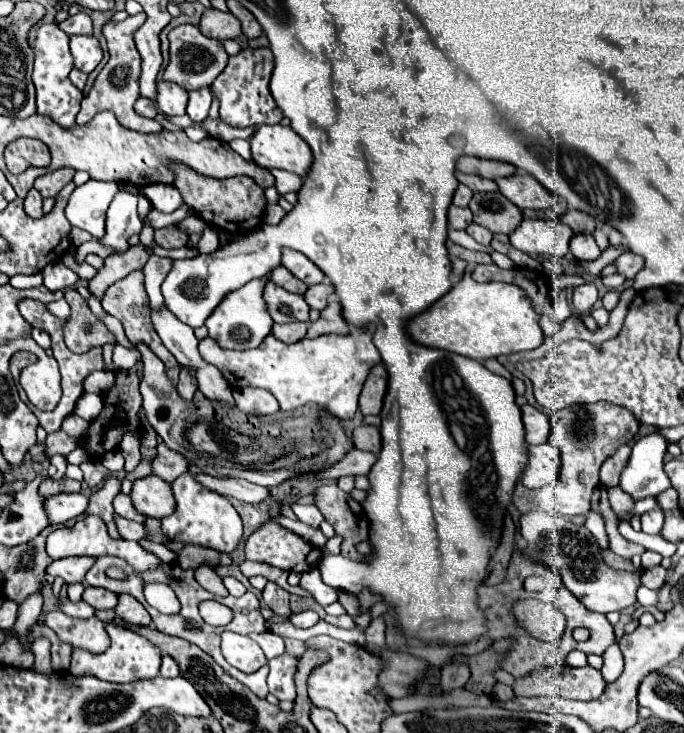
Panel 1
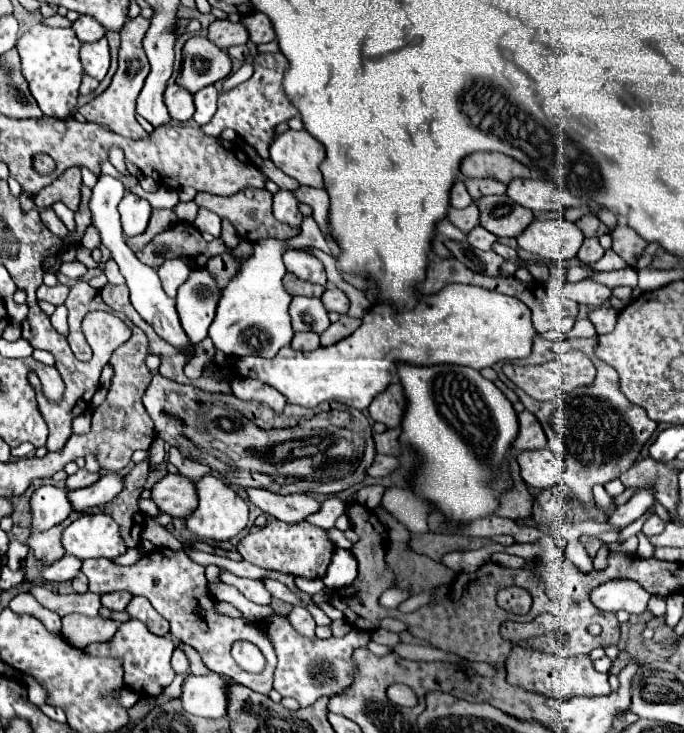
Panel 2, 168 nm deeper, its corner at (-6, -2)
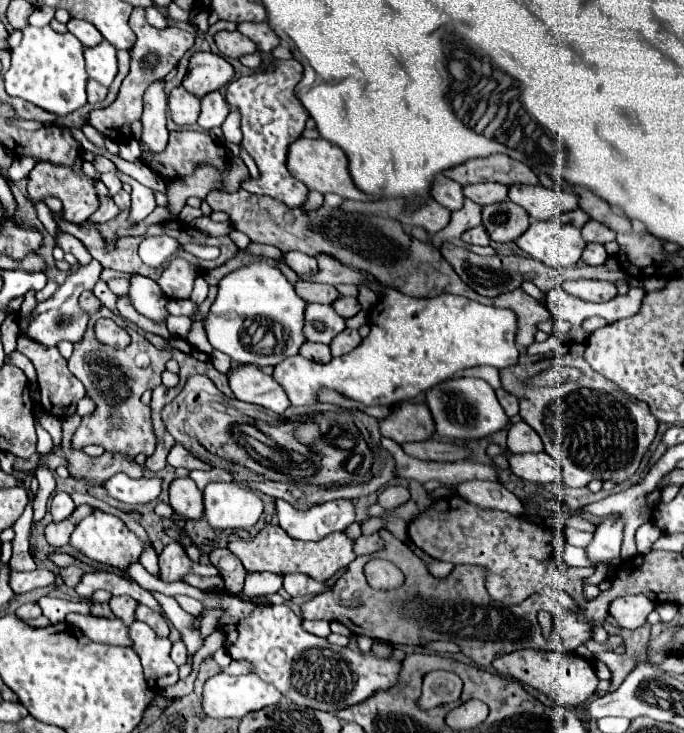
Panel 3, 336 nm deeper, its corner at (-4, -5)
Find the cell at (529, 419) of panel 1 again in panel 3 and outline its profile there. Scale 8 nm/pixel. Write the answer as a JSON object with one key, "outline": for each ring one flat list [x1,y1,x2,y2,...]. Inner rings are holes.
{"outline":[[517,422,509,428,509,436,507,436,507,448,513,454,523,454,523,452,543,452,543,442,537,436,537,432,533,432,533,428,529,428,529,424,525,422]]}

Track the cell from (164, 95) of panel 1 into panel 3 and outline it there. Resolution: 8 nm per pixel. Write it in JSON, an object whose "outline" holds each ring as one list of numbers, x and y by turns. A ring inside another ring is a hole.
{"outline":[[179,86,169,96,169,112,175,124,181,126,195,124,201,112,201,100,191,92,187,92,183,86]]}

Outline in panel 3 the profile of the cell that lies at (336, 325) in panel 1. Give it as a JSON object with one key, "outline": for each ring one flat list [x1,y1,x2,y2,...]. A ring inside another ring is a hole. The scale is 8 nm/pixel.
{"outline":[[345,328,345,330,333,340,333,344,331,344,331,352,333,352,333,356,343,356,343,354,355,350,359,344,361,344,361,336,359,336,359,332,357,332,357,330,349,330,349,328]]}

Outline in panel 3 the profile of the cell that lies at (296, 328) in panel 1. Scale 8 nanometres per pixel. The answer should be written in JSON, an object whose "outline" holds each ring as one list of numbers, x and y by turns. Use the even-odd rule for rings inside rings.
{"outline":[[305,342,301,346,301,352,299,352,303,358,311,360,311,362,319,362,319,364,327,364,331,362,331,348,325,346,325,344,313,344,313,342]]}

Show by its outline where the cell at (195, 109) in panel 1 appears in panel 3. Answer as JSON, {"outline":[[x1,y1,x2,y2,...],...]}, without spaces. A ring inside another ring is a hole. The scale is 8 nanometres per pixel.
{"outline":[[211,92,205,98,201,98,201,116,199,126,203,130,211,130,215,126,221,126,229,114,229,104,225,102,221,92]]}

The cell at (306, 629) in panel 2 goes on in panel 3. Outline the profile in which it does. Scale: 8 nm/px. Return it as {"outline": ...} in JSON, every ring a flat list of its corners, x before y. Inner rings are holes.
{"outline":[[305,620,305,622,303,622,303,626,305,626,305,630,307,630,307,632,317,634,317,636,323,636,323,638,327,638,327,636,331,634,329,622,325,622,325,620]]}

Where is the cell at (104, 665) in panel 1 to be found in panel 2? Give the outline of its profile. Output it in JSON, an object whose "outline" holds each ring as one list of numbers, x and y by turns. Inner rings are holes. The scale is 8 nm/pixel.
{"outline":[[129,619,127,623,121,623,115,637,107,643,91,643,83,651,93,657,117,657,123,663,123,683,131,691,139,695,159,695,161,689,165,689,175,673,171,669,171,653,175,649,175,643,169,637,153,635,141,621]]}

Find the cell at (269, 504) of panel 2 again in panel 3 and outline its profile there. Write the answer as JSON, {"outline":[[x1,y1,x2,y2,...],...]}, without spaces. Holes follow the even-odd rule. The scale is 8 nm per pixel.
{"outline":[[277,500,279,526,297,540,323,540,331,532,343,532,355,522,353,500,333,500,313,506,305,512,295,510,289,502]]}

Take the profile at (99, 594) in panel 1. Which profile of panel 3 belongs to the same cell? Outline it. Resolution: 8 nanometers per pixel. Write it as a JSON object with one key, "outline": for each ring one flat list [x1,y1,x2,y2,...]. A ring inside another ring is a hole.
{"outline":[[113,596,111,602,109,602,109,606,111,606,113,614,117,618,121,618,127,626,133,624,133,620,135,620,135,608,137,608,137,602,133,598,129,598,129,596,125,596,125,598,123,596]]}

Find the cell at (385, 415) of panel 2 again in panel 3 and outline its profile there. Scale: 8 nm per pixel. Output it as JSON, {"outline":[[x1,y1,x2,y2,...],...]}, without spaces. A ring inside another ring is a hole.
{"outline":[[401,402,393,408,393,416,389,416,389,420,381,420,379,426,381,434,397,444,423,442,435,436,435,422,425,404]]}

